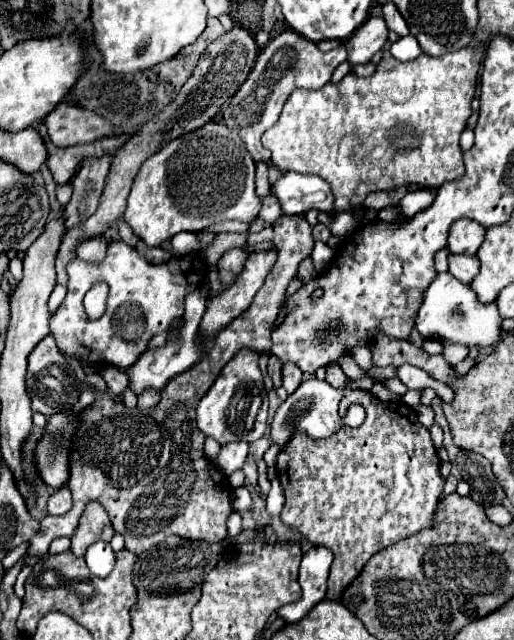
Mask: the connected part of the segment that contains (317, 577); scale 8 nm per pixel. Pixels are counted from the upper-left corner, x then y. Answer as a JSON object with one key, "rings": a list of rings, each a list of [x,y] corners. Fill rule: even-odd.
{"rings":[[[315,546],[309,552],[305,552],[301,570],[299,570],[299,584],[303,588],[303,598],[295,604],[285,604],[279,608],[279,616],[285,622],[299,622],[313,606],[315,602],[321,602],[327,592],[327,576],[329,566],[333,562],[333,552],[325,546]]]}

